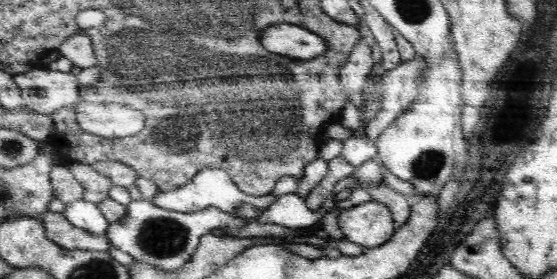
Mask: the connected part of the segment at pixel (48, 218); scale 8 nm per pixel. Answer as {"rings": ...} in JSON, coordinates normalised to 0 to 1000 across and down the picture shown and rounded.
{"rings":[[[84,760],[75,799],[83,853],[122,900],[151,892],[194,903],[199,885],[194,853],[133,814],[113,763]]]}

